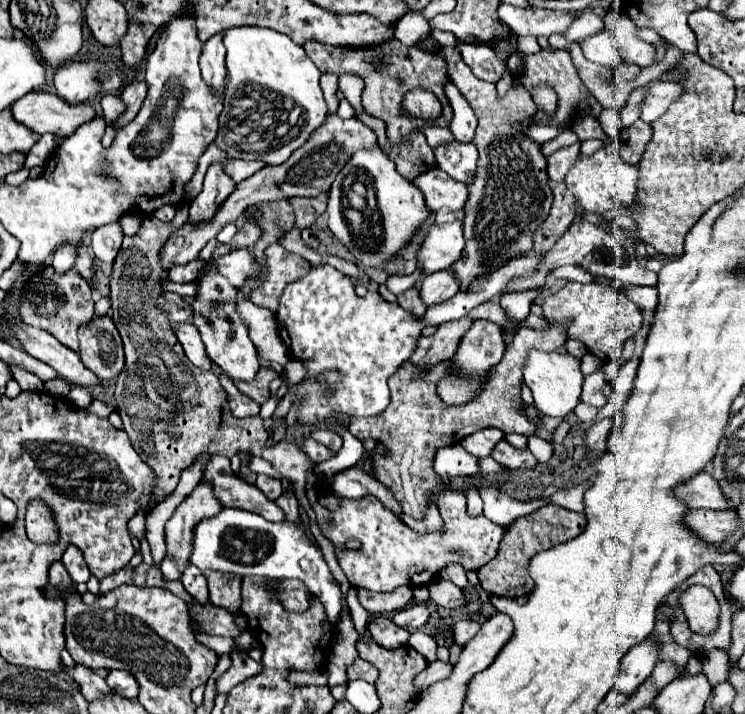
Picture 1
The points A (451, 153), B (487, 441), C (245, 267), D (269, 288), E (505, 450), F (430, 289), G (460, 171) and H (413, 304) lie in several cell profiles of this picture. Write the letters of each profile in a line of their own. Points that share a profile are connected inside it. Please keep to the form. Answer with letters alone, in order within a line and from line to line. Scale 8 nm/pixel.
A G
B
C
D
E
F
H

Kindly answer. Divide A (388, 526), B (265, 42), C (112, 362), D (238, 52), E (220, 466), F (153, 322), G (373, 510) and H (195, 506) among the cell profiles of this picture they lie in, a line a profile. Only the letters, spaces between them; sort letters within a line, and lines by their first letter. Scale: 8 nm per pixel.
A G
B D
C
E
F
H

